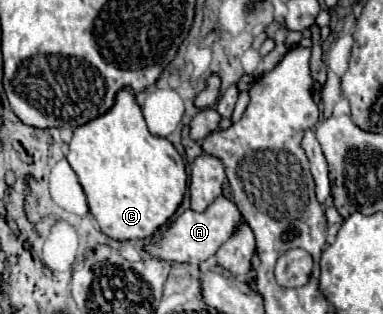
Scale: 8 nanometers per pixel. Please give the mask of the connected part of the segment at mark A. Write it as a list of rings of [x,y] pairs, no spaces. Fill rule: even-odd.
[[[218,196],[204,212],[194,212],[186,210],[178,218],[174,218],[168,228],[160,234],[158,240],[150,240],[144,250],[150,256],[168,260],[168,262],[186,262],[186,264],[200,264],[204,262],[210,254],[214,254],[238,228],[240,224],[240,212],[236,204],[224,196]]]

